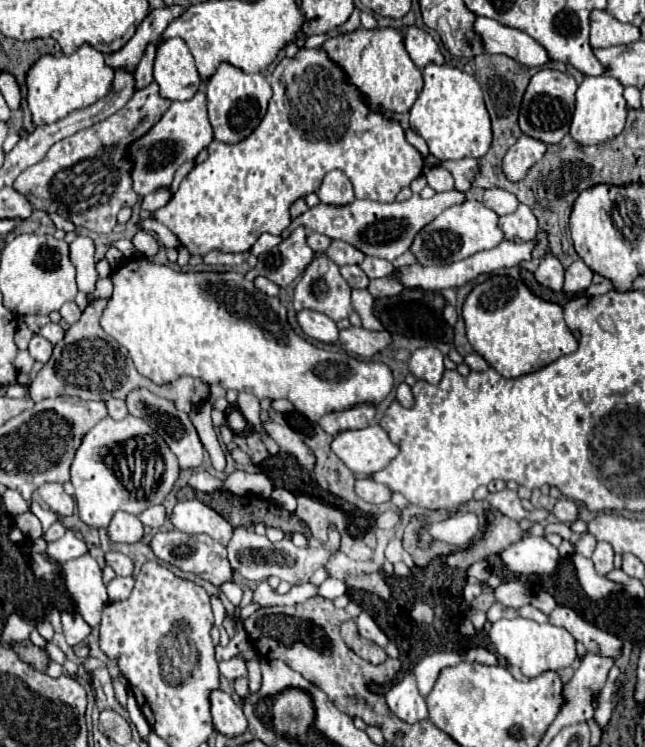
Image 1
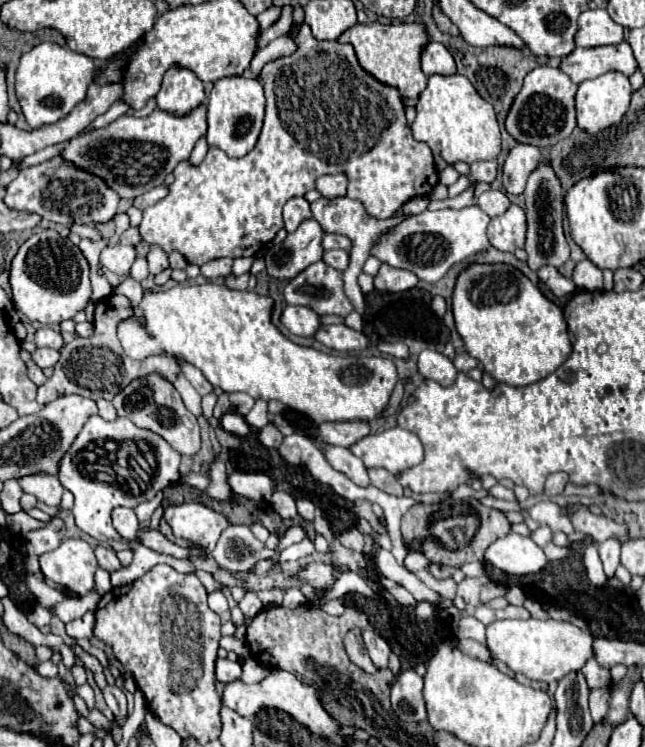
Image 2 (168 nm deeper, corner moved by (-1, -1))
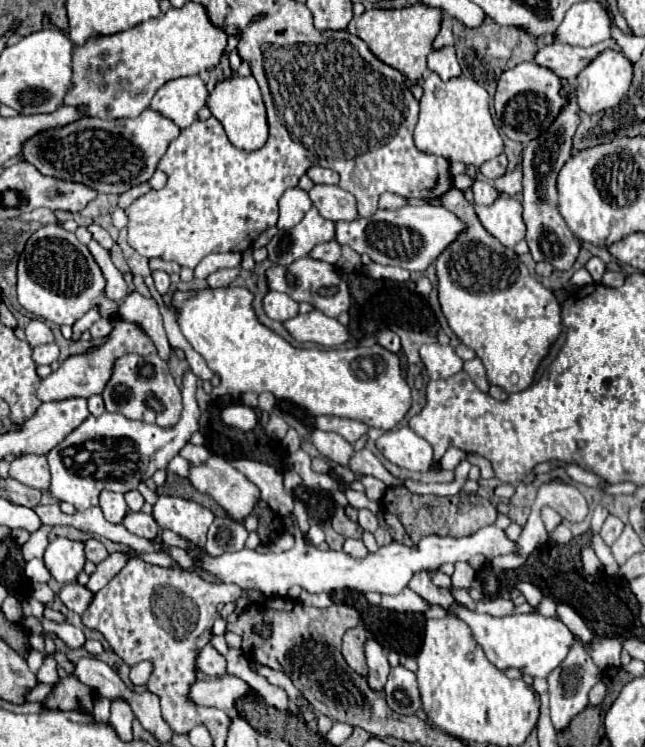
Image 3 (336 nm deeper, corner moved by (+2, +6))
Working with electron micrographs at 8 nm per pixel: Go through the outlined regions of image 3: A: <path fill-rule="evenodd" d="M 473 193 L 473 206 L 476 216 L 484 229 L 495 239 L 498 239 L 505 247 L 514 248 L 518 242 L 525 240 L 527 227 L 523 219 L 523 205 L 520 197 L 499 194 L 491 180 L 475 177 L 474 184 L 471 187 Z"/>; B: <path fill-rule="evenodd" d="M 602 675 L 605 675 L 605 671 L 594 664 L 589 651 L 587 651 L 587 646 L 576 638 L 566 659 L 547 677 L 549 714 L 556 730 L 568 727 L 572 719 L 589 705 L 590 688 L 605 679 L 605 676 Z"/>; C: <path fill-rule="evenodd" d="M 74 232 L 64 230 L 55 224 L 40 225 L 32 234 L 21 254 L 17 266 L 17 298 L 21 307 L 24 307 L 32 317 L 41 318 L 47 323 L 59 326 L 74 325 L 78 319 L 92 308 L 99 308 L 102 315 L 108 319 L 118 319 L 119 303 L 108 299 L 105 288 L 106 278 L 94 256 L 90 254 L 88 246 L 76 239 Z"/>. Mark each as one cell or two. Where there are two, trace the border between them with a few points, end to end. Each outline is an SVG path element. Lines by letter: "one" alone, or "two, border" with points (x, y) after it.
A: two, border (499, 194), (490, 204), (473, 204)
B: one
C: one

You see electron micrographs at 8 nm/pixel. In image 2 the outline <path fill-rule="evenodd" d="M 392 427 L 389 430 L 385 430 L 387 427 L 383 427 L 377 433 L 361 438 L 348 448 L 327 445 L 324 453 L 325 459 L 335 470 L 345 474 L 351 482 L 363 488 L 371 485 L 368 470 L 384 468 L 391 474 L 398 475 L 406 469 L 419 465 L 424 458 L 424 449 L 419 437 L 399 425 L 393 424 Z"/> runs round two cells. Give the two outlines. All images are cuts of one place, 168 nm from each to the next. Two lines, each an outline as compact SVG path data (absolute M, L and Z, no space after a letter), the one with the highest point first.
M393 424L392 427L389 430L383 427L377 433L369 434L348 446L354 456L363 460L367 471L384 468L398 475L422 462L424 449L419 437L399 425Z
M327 445L324 456L335 470L345 474L355 485L363 488L371 485L363 460L354 456L348 448Z

